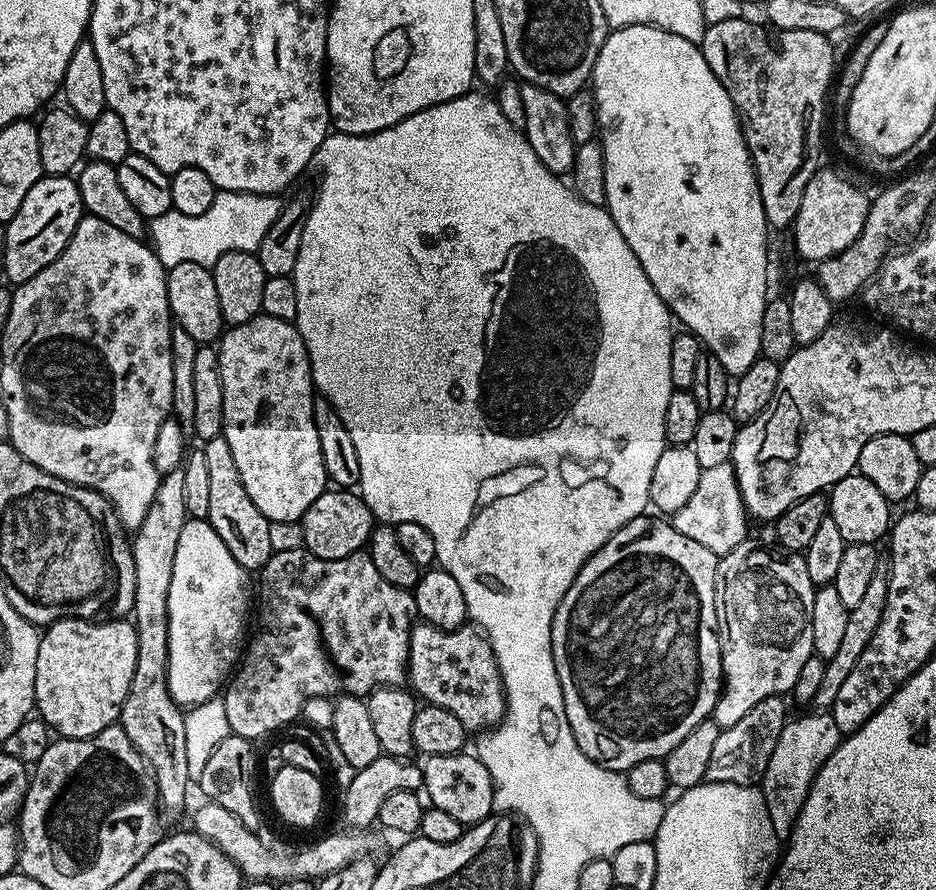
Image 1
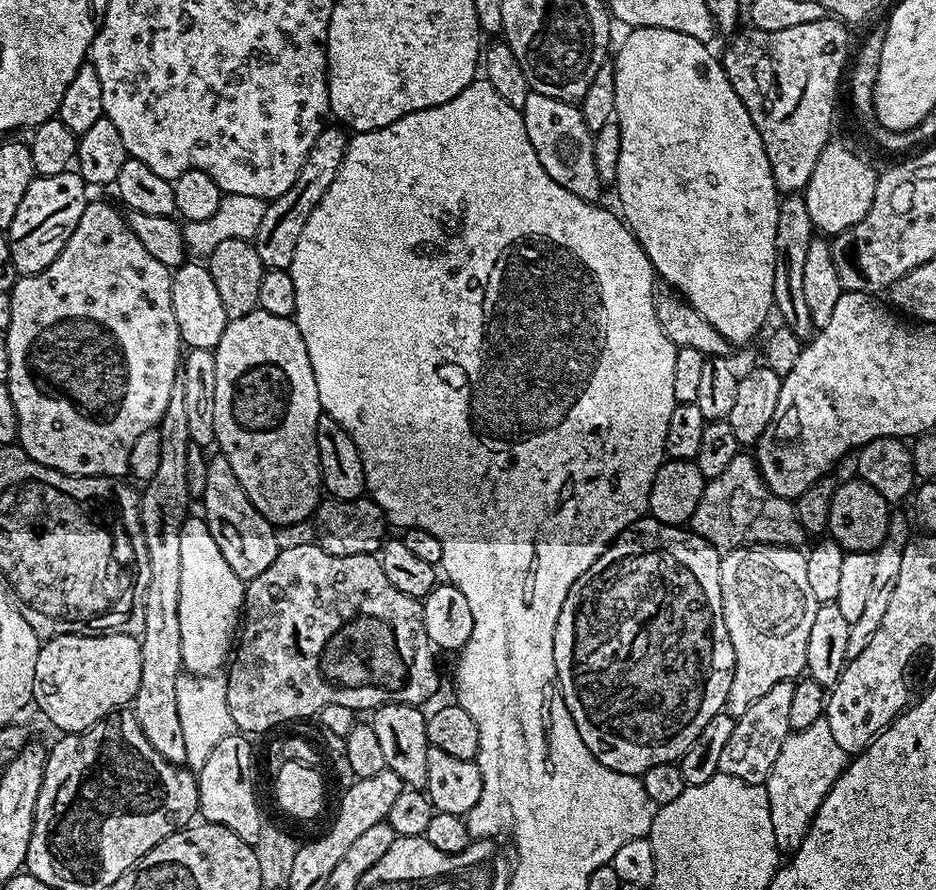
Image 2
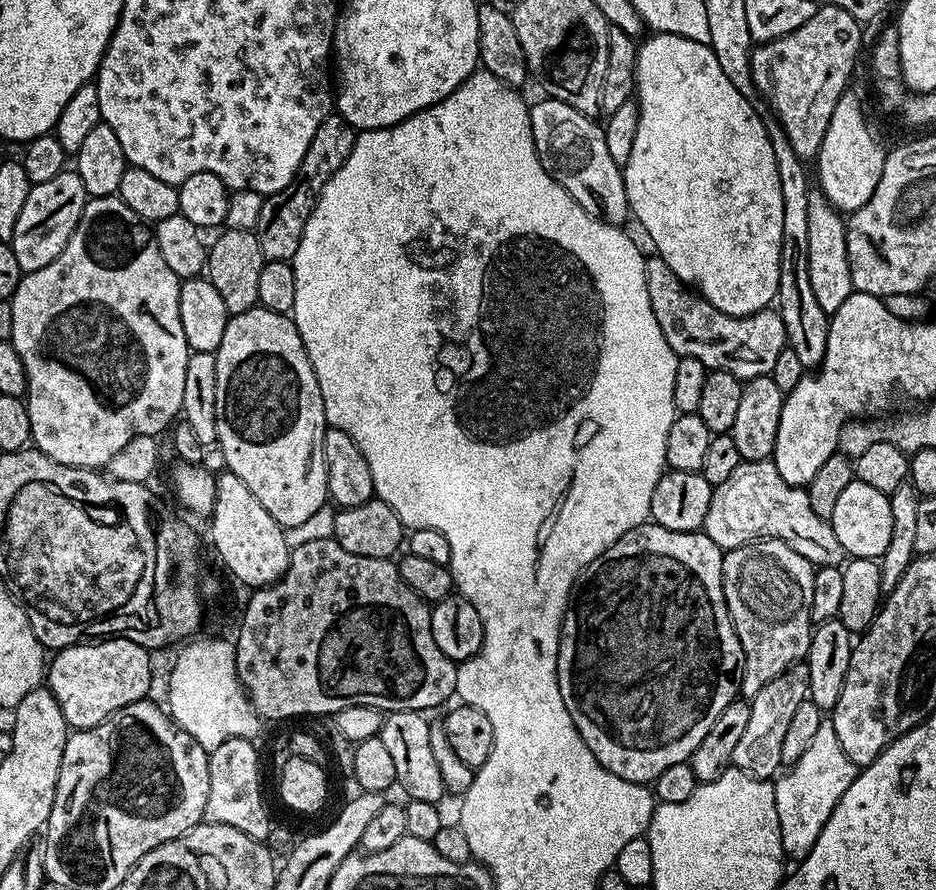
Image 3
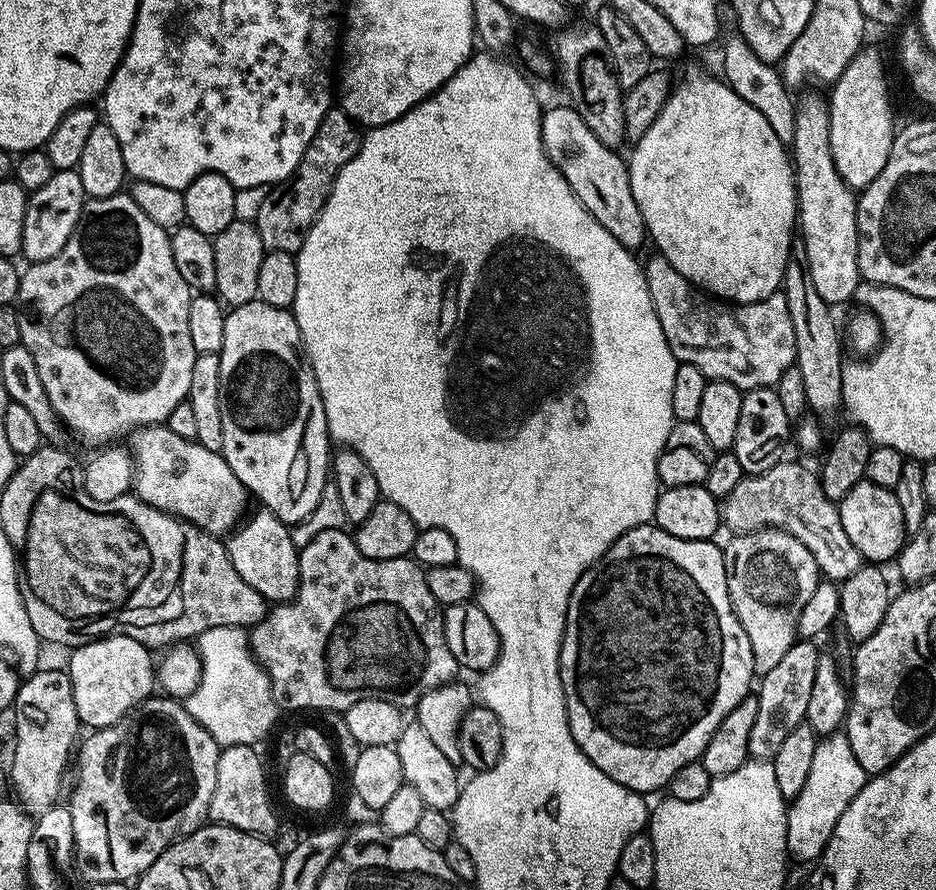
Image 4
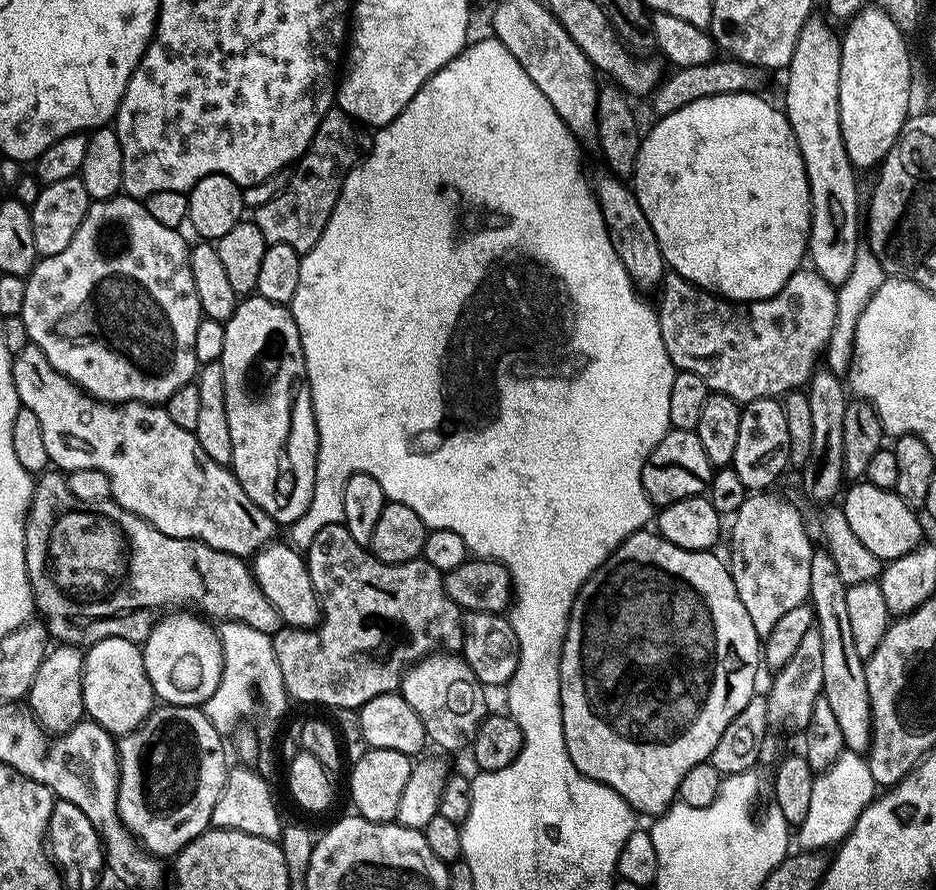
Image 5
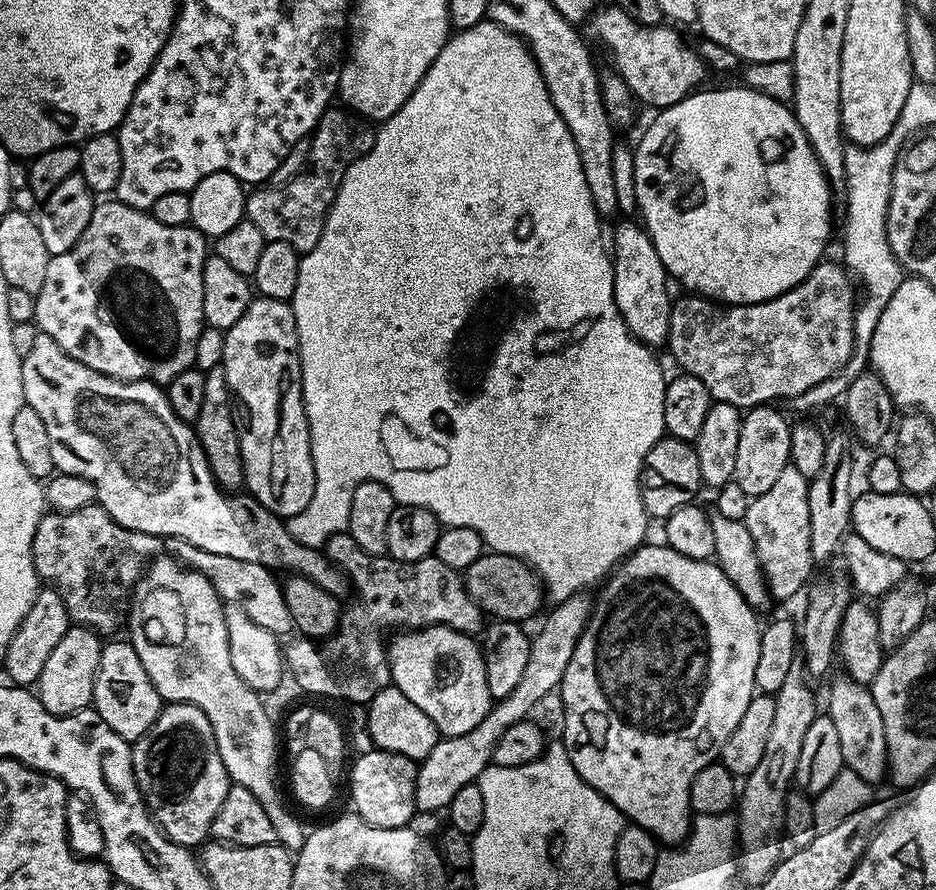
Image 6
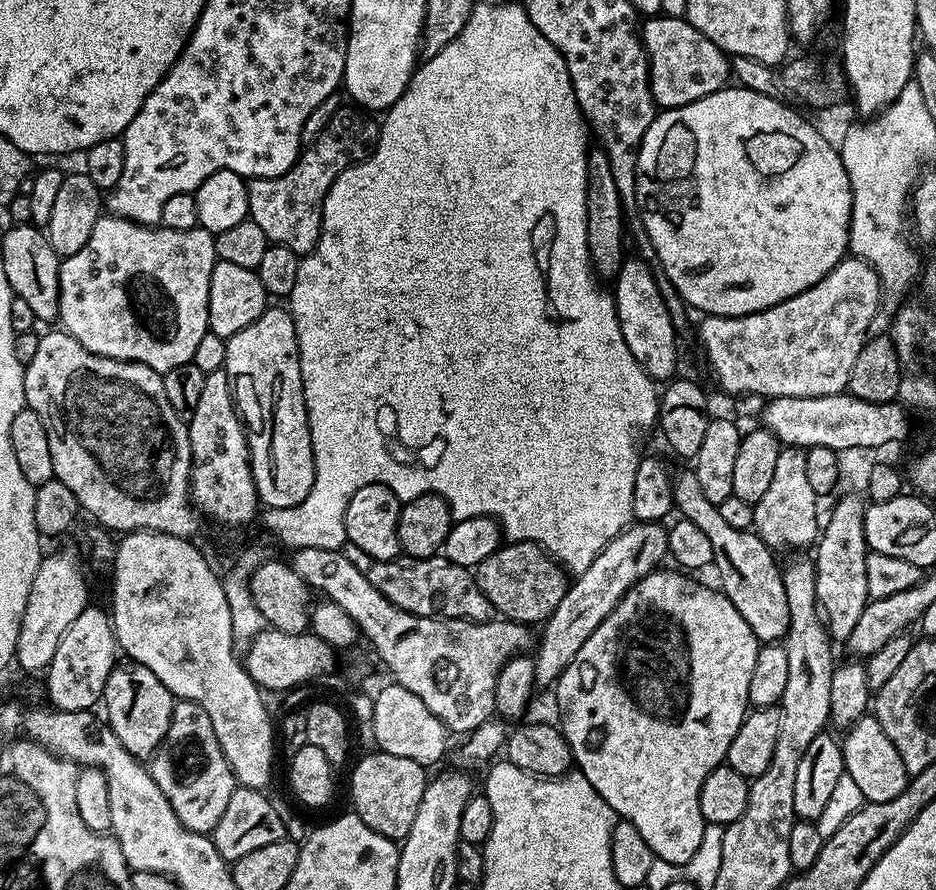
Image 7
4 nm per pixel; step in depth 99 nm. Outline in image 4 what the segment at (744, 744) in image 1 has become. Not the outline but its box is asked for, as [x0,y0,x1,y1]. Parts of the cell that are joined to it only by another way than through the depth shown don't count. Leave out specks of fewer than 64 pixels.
[749,642,821,760]

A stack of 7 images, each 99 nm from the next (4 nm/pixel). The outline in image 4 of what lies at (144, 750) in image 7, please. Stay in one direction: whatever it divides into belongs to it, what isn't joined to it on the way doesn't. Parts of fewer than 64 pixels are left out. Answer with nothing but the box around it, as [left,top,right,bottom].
[66,636,158,730]

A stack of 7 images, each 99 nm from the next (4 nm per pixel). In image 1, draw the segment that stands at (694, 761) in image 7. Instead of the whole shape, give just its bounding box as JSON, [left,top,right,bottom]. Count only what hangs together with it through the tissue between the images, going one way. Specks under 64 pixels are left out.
[552,514,724,774]

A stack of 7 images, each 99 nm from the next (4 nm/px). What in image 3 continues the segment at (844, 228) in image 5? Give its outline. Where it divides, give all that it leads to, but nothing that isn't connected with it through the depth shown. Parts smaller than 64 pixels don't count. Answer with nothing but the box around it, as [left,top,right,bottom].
[808,190,854,313]

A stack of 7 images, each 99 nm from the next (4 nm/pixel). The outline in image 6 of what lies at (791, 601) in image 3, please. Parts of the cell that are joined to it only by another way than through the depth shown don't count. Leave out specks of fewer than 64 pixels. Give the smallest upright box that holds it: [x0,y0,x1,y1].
[744,466,814,601]

